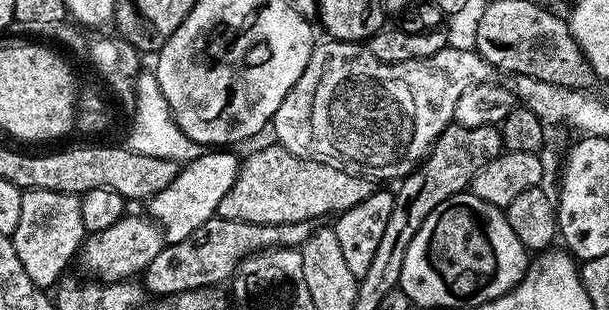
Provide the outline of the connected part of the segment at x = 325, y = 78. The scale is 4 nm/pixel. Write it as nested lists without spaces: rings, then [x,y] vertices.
[[[323,39],[316,44],[301,79],[297,79],[289,95],[285,95],[269,125],[272,130],[275,128],[274,140],[293,155],[325,161],[346,173],[387,183],[383,181],[390,177],[402,179],[419,168],[435,140],[454,122],[457,99],[461,99],[469,87],[488,84],[491,74],[491,64],[471,47],[448,47],[425,59],[387,65],[369,52],[366,44]]]

